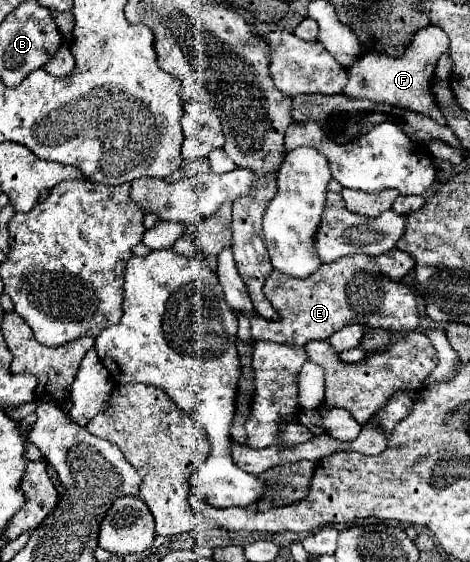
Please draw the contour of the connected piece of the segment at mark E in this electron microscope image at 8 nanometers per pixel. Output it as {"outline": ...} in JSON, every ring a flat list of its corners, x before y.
{"outline":[[354,255,354,257,340,257,338,261,324,263,314,275,308,279,294,279,288,275,282,275,280,271,272,271,270,279,264,285,266,299,274,305,274,309,280,313,280,321,266,321,264,317,250,319,252,325,252,339,262,341,276,341,282,345,306,345,306,341,312,339,328,339,332,333,342,329,350,323,362,323,366,327,382,327,388,331,408,331,416,329,418,313,416,313,416,297,414,291,408,285,402,285,398,281,390,281,380,273,380,269,372,263,366,255]]}

